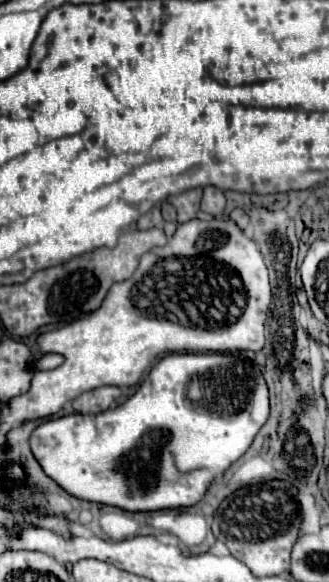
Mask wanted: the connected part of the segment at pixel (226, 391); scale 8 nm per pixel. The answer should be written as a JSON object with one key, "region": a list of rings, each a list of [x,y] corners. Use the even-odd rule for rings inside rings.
{"region":[[[231,352],[231,354],[169,354],[165,356],[151,372],[149,372],[149,378],[141,384],[141,388],[127,400],[123,402],[121,406],[117,406],[115,410],[107,410],[107,412],[99,412],[99,414],[71,414],[71,416],[63,416],[63,418],[55,418],[55,420],[49,420],[49,422],[43,422],[39,424],[31,438],[29,438],[29,446],[31,446],[31,452],[33,456],[37,458],[37,462],[41,464],[41,468],[45,470],[45,474],[55,480],[67,494],[79,498],[79,500],[89,500],[89,502],[99,502],[99,504],[107,504],[107,506],[115,506],[115,508],[121,508],[125,512],[157,512],[157,510],[177,510],[177,508],[189,508],[189,506],[195,506],[197,502],[203,500],[203,496],[207,494],[209,486],[215,482],[215,478],[223,476],[225,470],[235,464],[247,450],[249,446],[253,444],[253,438],[257,436],[257,432],[261,430],[261,426],[267,422],[269,418],[269,394],[267,394],[267,384],[259,372],[259,366],[253,364],[249,358],[241,356],[239,352]],[[209,372],[209,388],[205,384],[201,384],[201,378],[205,382],[205,376]],[[191,382],[197,382],[199,384],[199,390],[203,390],[203,400],[193,400],[189,398],[189,388],[191,388]],[[181,456],[187,456],[191,458],[191,464],[189,464],[189,470],[187,474],[181,474],[177,464],[175,464],[175,458],[181,458]]]}

